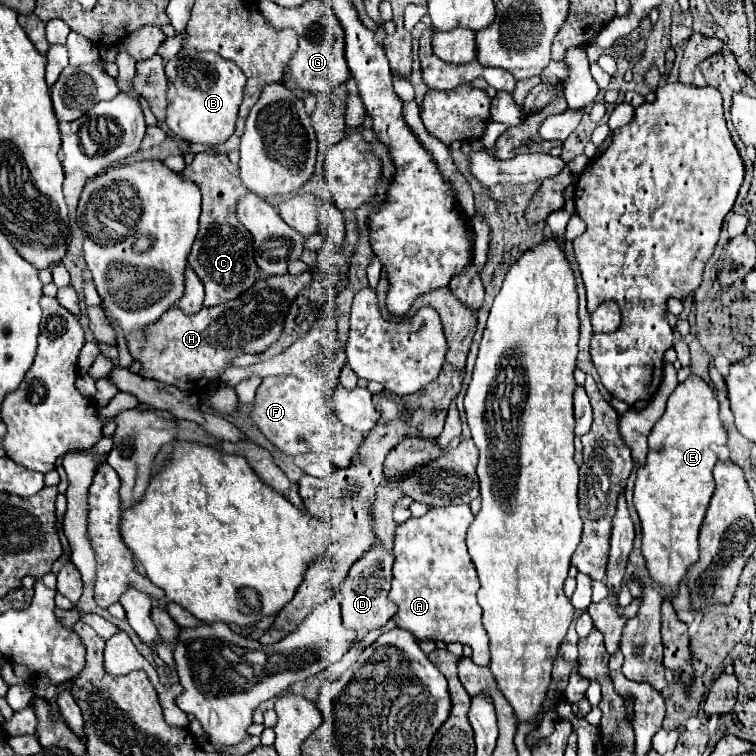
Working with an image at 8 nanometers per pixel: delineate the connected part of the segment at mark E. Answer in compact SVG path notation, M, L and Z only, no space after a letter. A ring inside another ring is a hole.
M690 374L666 402L664 416L648 436L648 460L638 470L634 506L642 526L642 554L650 578L660 584L662 600L672 600L688 568L698 560L698 530L714 494L712 468L716 446L726 444L728 434L718 416L718 398L700 378Z

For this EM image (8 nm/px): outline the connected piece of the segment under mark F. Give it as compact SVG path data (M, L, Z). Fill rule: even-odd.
M318 374L310 376L308 380L306 376L272 376L264 378L256 392L250 410L250 420L276 448L280 448L284 454L290 454L288 456L291 456L295 465L304 471L304 475L328 478L338 468L332 457L332 447L336 440L336 422L340 420L336 417L334 408L326 404L326 400L330 400L330 392L338 385L339 375L336 378L326 378L324 374ZM298 414L302 414L302 422L298 420Z

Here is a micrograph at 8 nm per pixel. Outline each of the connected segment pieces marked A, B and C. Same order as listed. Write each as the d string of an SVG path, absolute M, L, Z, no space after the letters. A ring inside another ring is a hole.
M444 506L444 508L432 508L420 518L408 518L406 522L398 524L398 532L394 536L394 568L392 568L392 588L390 588L390 600L398 606L398 612L394 614L394 622L412 632L418 640L430 638L430 640L442 640L442 642L460 642L464 646L472 648L472 662L478 666L490 664L490 652L488 652L488 634L482 626L482 608L476 602L476 592L480 588L476 568L468 556L466 550L466 530L472 524L474 514L470 512L470 506Z
M182 48L174 58L170 58L164 64L166 70L166 78L168 78L168 86L166 86L166 126L170 128L170 132L174 132L176 136L180 136L182 140L188 140L192 144L208 144L208 146L216 146L226 142L236 128L236 120L238 120L238 108L242 104L242 96L244 96L244 86L246 86L246 76L244 72L230 60L214 54L214 52L198 52L192 48Z
M196 154L182 176L192 180L202 192L200 232L192 246L188 262L204 284L204 306L234 300L254 284L258 274L258 264L254 262L252 250L252 236L236 218L236 202L242 194L248 192L248 188L242 184L242 180L238 180L238 166L234 166L226 154Z

